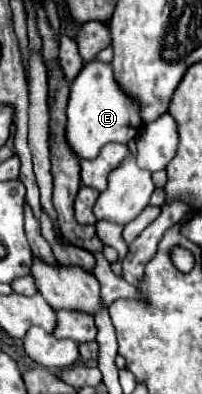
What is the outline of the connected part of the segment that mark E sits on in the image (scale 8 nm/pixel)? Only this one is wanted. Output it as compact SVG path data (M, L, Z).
M97 59L85 63L77 79L71 83L67 115L69 145L73 145L73 149L77 149L77 155L83 159L97 157L101 147L111 141L127 145L137 137L143 123L139 117L139 103L119 87L113 75L113 65Z

